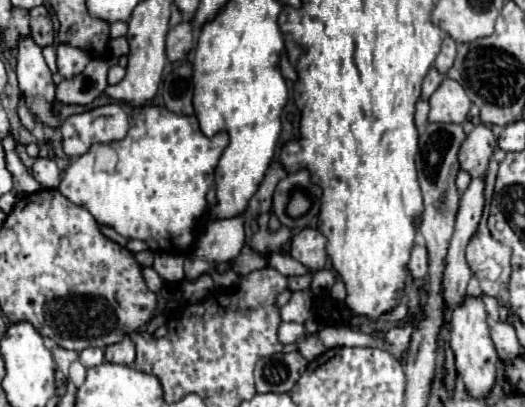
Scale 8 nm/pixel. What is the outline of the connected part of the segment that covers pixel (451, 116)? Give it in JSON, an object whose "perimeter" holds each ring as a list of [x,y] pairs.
{"perimeter":[[[444,78],[440,88],[430,96],[428,122],[454,122],[462,124],[470,112],[470,98],[464,88],[452,78]]]}

